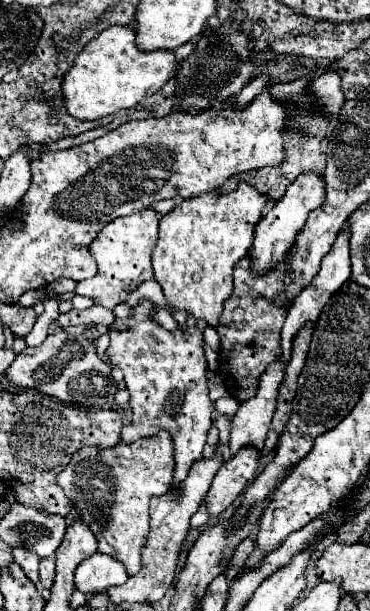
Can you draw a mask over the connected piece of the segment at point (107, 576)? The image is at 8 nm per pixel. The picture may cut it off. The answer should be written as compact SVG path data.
M99 551L83 561L75 571L75 587L87 595L103 593L111 585L123 585L127 579L129 575L125 565L115 557Z

